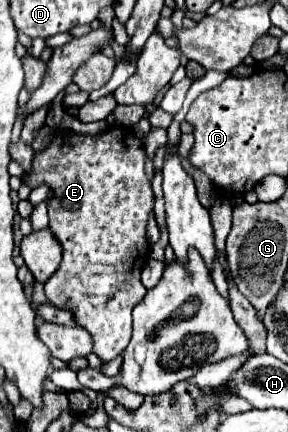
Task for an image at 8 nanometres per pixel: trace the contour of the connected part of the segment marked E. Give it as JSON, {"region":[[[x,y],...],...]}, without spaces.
{"region":[[[107,127],[105,131],[97,133],[97,135],[85,135],[85,133],[75,133],[75,131],[57,131],[51,139],[51,143],[43,149],[43,151],[37,151],[35,157],[33,157],[33,163],[31,163],[31,169],[23,173],[21,181],[27,183],[31,189],[39,187],[39,185],[49,185],[49,231],[55,235],[55,239],[61,243],[61,249],[63,249],[63,261],[59,265],[59,269],[53,273],[53,277],[45,283],[45,295],[47,295],[47,301],[59,309],[67,309],[73,313],[75,321],[79,327],[83,327],[85,331],[91,333],[91,339],[93,339],[93,353],[101,359],[101,361],[111,361],[115,359],[117,355],[123,353],[123,347],[127,347],[129,339],[131,339],[131,311],[137,303],[141,303],[141,299],[145,297],[147,289],[143,287],[139,275],[141,275],[141,269],[143,265],[149,261],[149,243],[147,243],[147,237],[145,237],[145,227],[147,227],[147,221],[153,213],[153,205],[155,205],[155,193],[151,189],[151,179],[147,177],[145,173],[145,145],[143,145],[143,139],[133,131],[133,129],[119,129],[119,127]]]}

